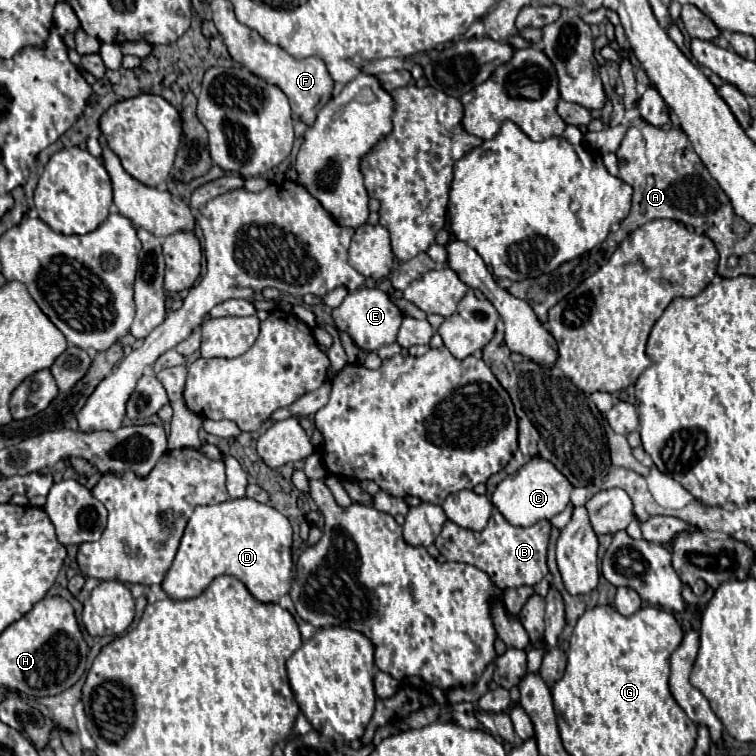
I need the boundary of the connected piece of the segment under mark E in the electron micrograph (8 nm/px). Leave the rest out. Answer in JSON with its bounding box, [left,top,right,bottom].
[332,289,402,353]

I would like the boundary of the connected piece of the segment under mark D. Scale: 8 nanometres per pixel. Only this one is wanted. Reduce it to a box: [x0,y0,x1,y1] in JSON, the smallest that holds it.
[162,497,292,603]

